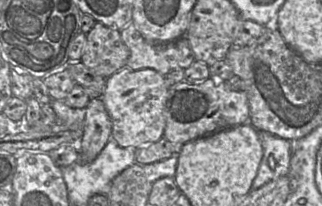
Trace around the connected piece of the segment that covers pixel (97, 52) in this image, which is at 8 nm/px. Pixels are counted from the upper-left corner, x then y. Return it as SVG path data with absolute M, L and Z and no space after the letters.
M97 22L87 34L82 63L106 79L127 67L130 55L124 44L121 31Z

